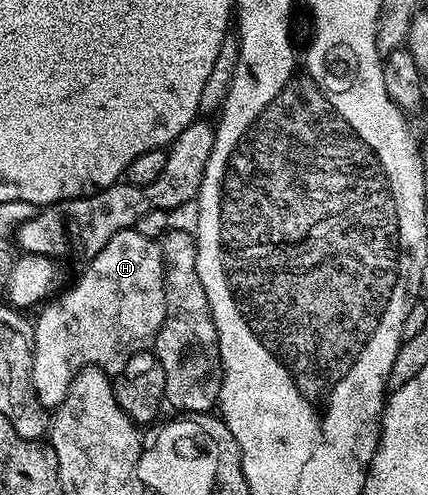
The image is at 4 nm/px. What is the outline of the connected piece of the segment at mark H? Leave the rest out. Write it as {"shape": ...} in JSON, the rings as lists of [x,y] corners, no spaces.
{"shape":[[[136,228],[123,229],[118,231],[118,235],[114,235],[110,239],[110,243],[106,243],[106,247],[102,247],[102,251],[98,251],[98,255],[94,255],[87,262],[88,265],[84,269],[84,274],[61,295],[57,301],[49,300],[43,306],[37,317],[34,317],[32,326],[32,382],[34,383],[34,391],[38,395],[38,399],[46,407],[55,407],[62,403],[62,399],[66,395],[66,391],[70,387],[74,374],[85,368],[95,367],[103,369],[109,375],[119,374],[126,362],[128,362],[135,353],[143,353],[155,342],[158,331],[162,327],[164,318],[166,317],[166,299],[164,298],[164,251],[159,240],[147,237],[139,233]]]}

